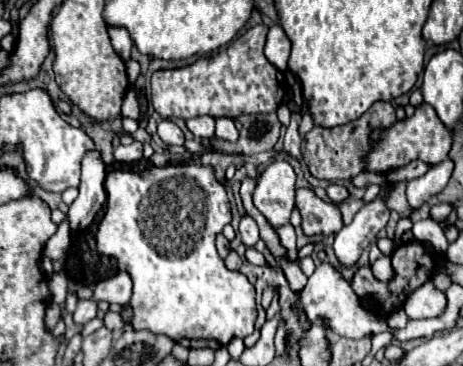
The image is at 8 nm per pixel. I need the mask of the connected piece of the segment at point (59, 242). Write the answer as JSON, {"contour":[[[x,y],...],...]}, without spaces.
{"contour":[[[65,221],[65,223],[59,225],[57,233],[45,243],[45,251],[43,251],[43,253],[45,253],[51,261],[57,261],[57,259],[65,257],[69,245],[71,245],[71,239],[69,239],[69,225],[67,225],[67,221]]]}

